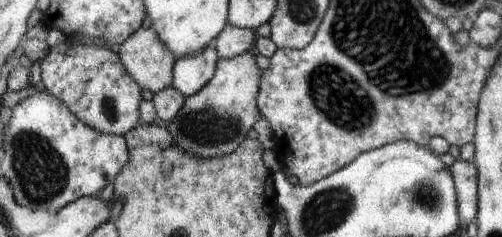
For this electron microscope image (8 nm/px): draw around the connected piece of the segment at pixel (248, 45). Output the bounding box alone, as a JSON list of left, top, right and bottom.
[213,23,256,58]

